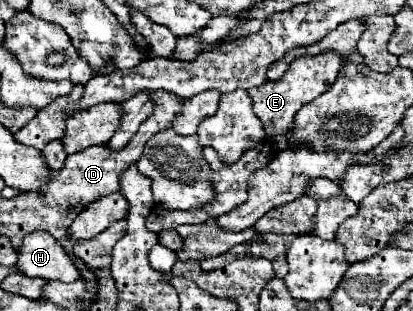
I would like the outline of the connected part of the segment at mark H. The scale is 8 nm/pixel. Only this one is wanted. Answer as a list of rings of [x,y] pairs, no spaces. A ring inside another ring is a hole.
[[[33,232],[23,238],[23,244],[17,250],[17,268],[29,278],[43,278],[47,282],[79,280],[71,256],[49,232]]]

